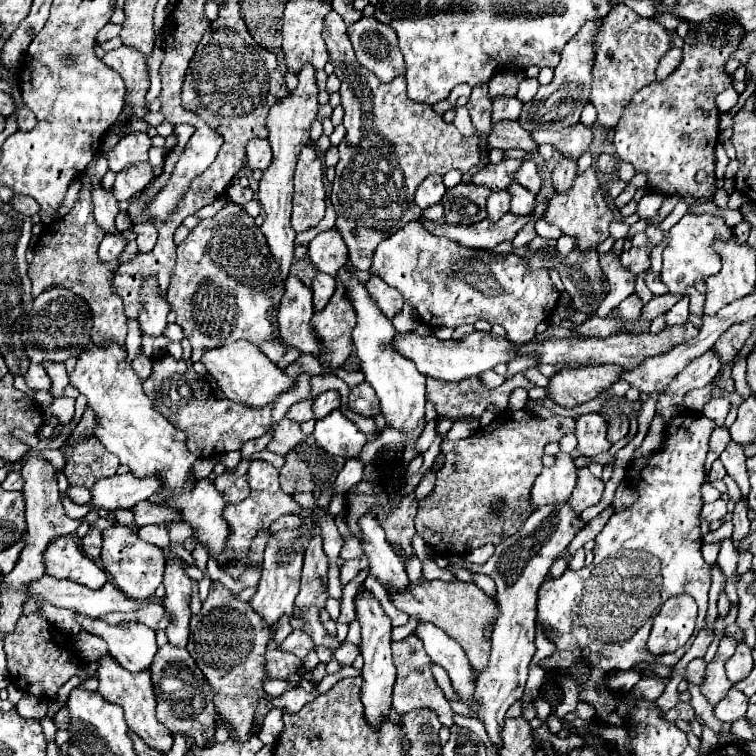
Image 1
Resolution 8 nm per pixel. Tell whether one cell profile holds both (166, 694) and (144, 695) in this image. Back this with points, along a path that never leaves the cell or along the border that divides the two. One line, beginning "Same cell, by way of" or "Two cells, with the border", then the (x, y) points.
Two cells, with the border (150, 672), (157, 699), (156, 715), (158, 721), (162, 722), (162, 725), (165, 725), (174, 736)

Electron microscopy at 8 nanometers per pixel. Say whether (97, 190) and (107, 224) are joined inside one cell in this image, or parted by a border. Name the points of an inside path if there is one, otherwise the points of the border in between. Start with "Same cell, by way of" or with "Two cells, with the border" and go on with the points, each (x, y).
Same cell, by way of (103, 207)

